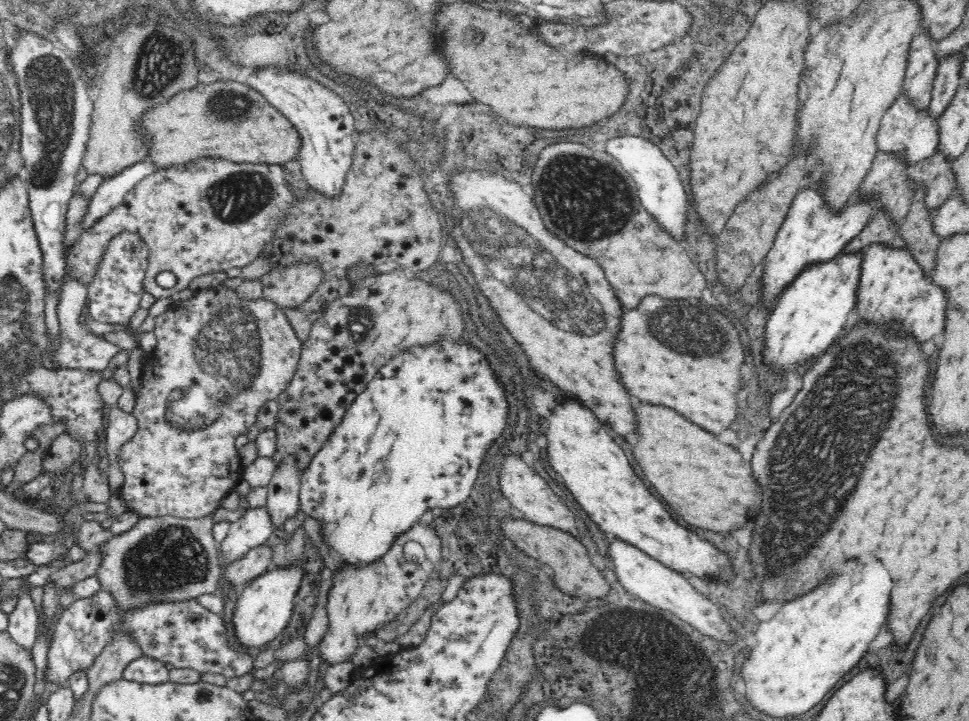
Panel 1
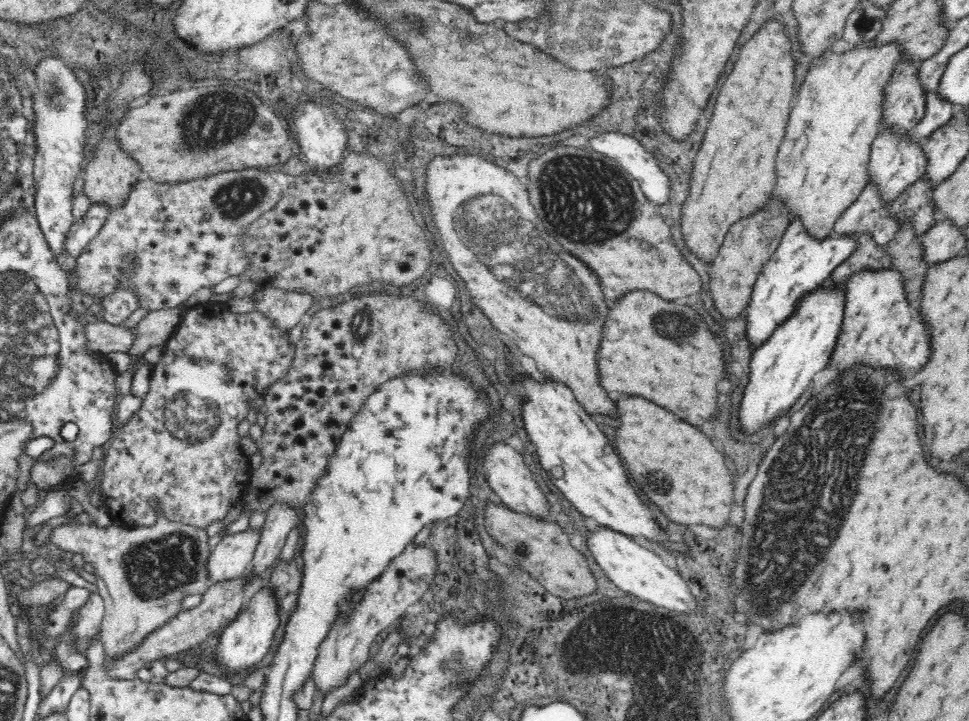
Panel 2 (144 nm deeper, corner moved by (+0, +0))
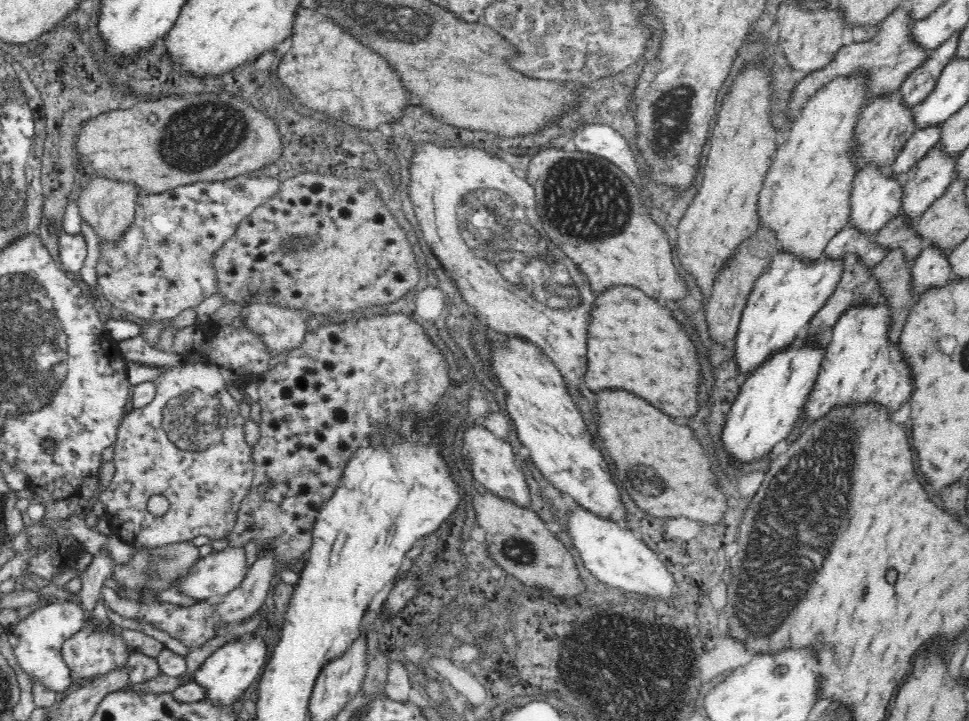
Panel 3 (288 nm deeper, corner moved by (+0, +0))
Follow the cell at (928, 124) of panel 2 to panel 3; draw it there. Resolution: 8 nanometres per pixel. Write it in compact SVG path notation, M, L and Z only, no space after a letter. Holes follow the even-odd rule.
M942 124L938 126L928 126L928 128L918 128L914 136L906 142L902 152L898 154L896 162L890 166L890 170L898 176L910 172L918 160L924 158L924 154L936 146L942 140Z

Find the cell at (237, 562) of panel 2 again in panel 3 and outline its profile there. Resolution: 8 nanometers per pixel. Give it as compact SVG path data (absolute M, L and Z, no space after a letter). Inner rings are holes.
M228 546L220 552L204 556L180 582L178 592L198 602L214 602L226 598L246 578L244 546Z

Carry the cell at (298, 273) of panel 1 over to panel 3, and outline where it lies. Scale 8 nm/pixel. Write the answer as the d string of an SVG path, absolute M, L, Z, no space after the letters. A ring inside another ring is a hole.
M250 302L242 308L240 316L246 326L260 334L264 344L268 344L276 356L302 344L310 310L276 302Z

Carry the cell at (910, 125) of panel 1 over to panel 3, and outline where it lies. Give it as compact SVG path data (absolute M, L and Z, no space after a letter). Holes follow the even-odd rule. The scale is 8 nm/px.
M870 162L856 174L856 182L852 188L852 214L850 220L856 226L878 234L878 230L892 218L898 216L902 210L904 200L904 186L900 184L898 174L894 174L888 166L880 166L878 162Z

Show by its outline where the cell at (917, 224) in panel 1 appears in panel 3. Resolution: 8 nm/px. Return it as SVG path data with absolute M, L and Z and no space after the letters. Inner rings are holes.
M892 248L874 268L874 276L884 284L882 296L890 298L892 302L892 310L894 310L894 328L890 332L892 340L900 340L904 326L908 322L908 316L918 302L912 268L914 266L906 258L902 248Z

